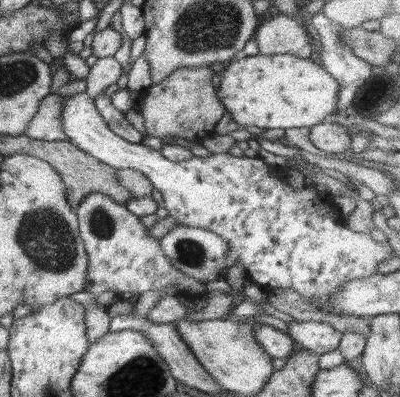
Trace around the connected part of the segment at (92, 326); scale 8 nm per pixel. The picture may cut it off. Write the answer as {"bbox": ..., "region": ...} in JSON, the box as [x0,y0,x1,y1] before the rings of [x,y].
{"bbox":[71,291,111,344],"region":[[[87,291],[73,293],[71,298],[85,307],[85,326],[87,327],[87,340],[89,344],[96,343],[103,335],[109,332],[111,318],[107,306],[100,306],[96,295]]]}

